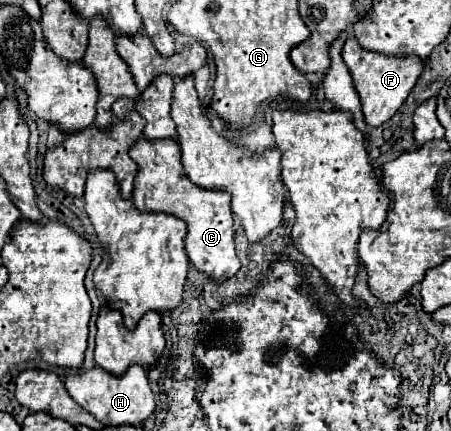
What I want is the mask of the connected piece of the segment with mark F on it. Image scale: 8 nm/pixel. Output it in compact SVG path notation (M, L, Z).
M349 35L349 39L345 41L341 55L353 75L353 83L359 93L361 105L363 105L365 123L371 127L379 127L393 117L393 113L403 105L403 101L411 93L411 89L415 87L415 81L419 79L419 75L423 71L421 59L417 59L413 55L411 57L387 57L387 55L377 55L377 53L365 51L359 47L359 43L353 35Z

